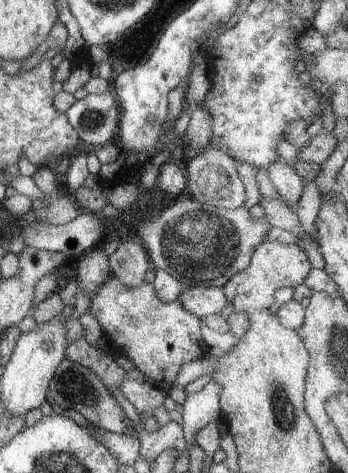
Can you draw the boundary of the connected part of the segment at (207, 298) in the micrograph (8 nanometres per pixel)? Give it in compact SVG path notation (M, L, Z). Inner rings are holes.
M216 286L186 288L177 300L184 309L201 319L212 314L220 315L223 307L228 303L223 288L217 288Z

